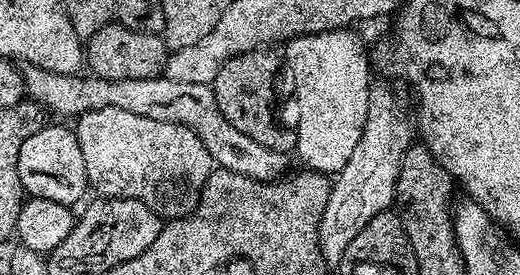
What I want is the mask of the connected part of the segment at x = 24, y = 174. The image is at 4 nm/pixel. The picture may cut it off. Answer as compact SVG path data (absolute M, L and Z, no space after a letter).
M44 125L39 132L25 140L17 157L17 171L24 192L36 199L75 205L75 202L89 191L85 157L81 153L76 132L70 126L67 128Z

